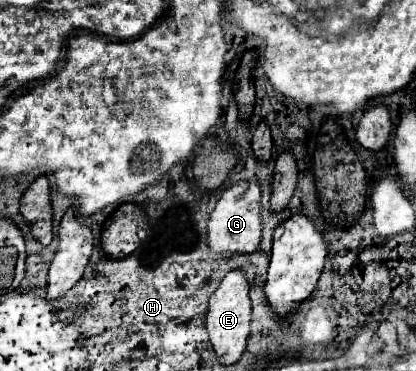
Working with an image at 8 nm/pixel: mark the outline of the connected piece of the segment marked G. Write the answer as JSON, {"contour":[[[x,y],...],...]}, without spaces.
{"contour":[[[243,179],[229,185],[209,217],[209,247],[215,253],[253,253],[261,241],[261,185],[257,179]]]}

